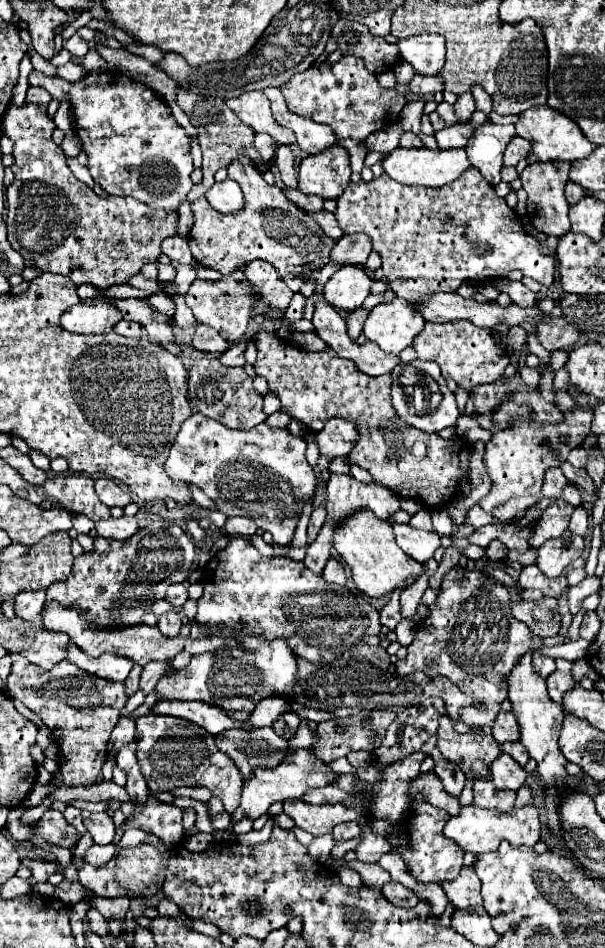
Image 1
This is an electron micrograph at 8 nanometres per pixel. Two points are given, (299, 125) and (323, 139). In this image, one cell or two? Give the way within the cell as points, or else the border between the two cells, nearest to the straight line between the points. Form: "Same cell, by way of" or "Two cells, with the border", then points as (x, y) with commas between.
Same cell, by way of (311, 129)

